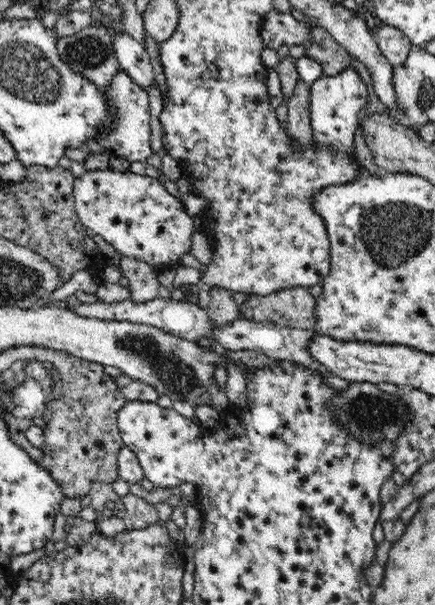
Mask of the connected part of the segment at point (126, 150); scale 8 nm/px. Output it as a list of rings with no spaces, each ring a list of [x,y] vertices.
[[[121,70],[105,89],[104,97],[107,98],[107,106],[109,106],[111,116],[115,116],[117,119],[116,126],[104,134],[98,134],[95,140],[110,154],[121,156],[131,163],[146,161],[153,154],[150,147],[150,98],[148,91],[134,83],[134,80]]]

